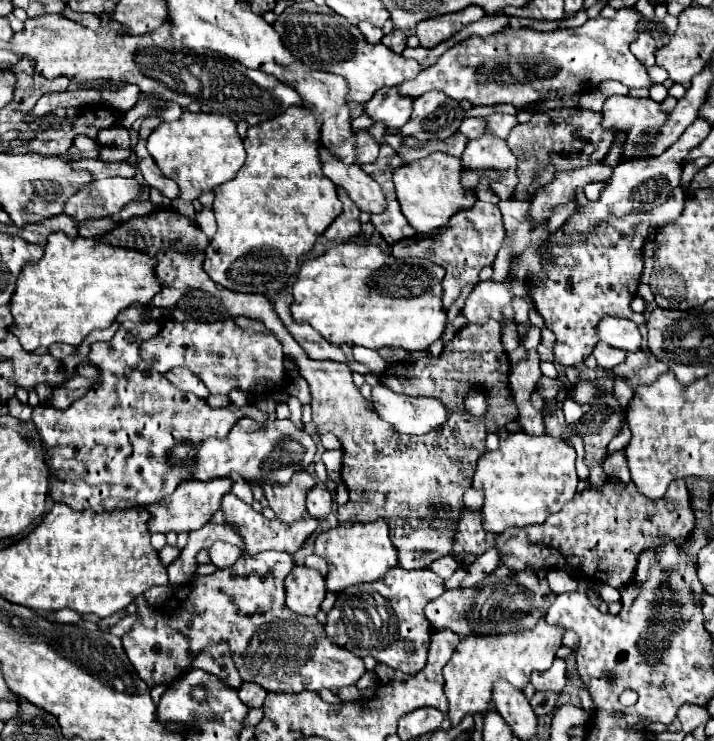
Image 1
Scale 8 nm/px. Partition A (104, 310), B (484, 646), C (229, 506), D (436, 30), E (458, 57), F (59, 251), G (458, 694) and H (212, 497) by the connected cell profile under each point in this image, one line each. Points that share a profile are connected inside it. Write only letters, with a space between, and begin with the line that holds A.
A F
B G
C
D
E
H

